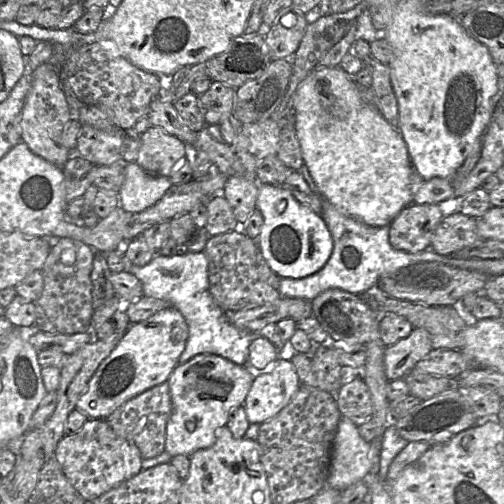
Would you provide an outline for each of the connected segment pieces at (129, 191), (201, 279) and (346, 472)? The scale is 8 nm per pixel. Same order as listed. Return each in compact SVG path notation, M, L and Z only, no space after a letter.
M135 161L124 163L123 173L118 206L130 214L152 206L172 185L168 177L148 173Z
M188 251L185 254L173 254L170 256L155 254L154 257L144 266L135 266L126 260L123 260L123 264L124 271L134 274L140 280L143 287L143 294L145 296L165 300L171 306L179 310L185 318L189 329L189 336L185 349L178 359L178 364L184 364L199 354L215 354L233 363L239 365L245 364L245 366L250 369L248 364L249 346L255 334L249 331L241 330L231 324L226 317L226 312L214 300L209 290L208 260L204 251Z
M342 417L333 442L326 486L344 490L370 471L370 443L360 436L358 426Z

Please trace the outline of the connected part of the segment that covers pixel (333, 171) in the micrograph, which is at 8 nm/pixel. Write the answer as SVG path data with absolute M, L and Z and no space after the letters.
M326 67L311 72L298 86L295 99L295 129L301 146L301 152L304 164L307 166L311 177L317 185L320 193L342 214L356 218L363 223L382 227L390 225L398 214L407 206L413 203L411 192L411 175L413 165L411 163L407 145L395 124L388 122L381 112L371 103L369 103L361 92L359 85L353 78L341 67Z

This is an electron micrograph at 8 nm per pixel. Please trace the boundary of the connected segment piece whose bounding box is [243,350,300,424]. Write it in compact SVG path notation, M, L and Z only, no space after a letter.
M281 353L268 371L254 373L243 404L249 423L262 424L274 418L299 390L300 380L290 360L292 353Z

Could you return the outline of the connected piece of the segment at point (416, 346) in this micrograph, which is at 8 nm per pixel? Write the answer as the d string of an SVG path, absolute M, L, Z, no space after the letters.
M414 328L406 338L386 347L385 375L389 381L404 378L432 350L431 338L424 328Z

